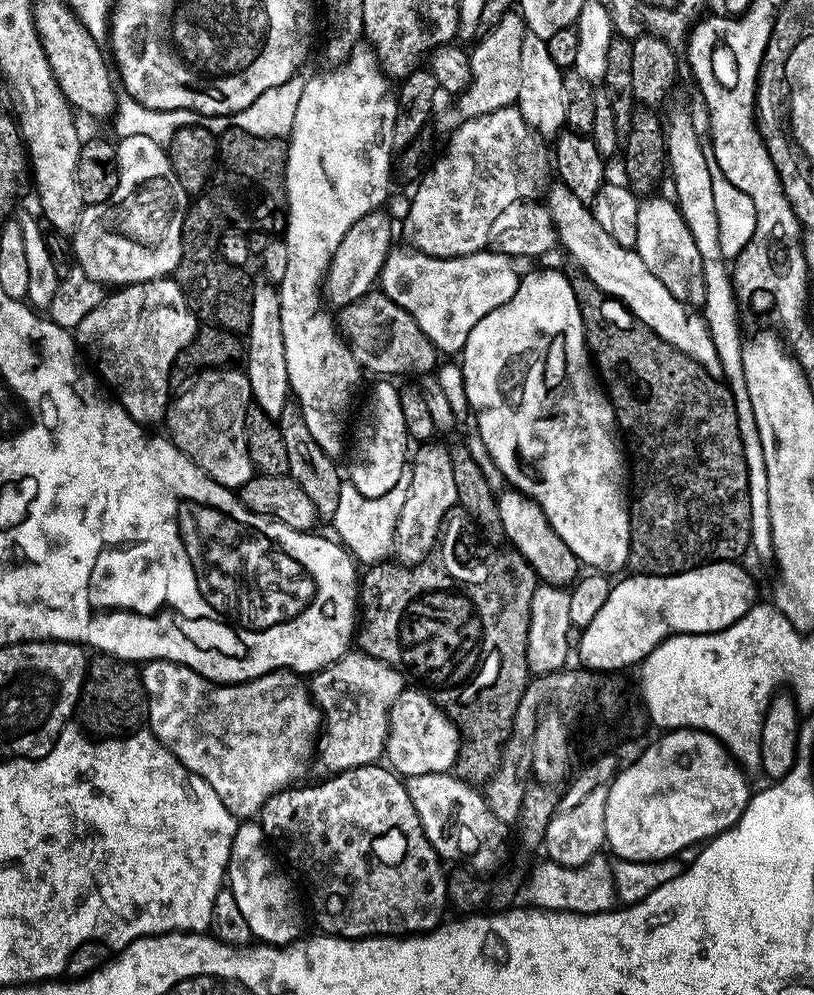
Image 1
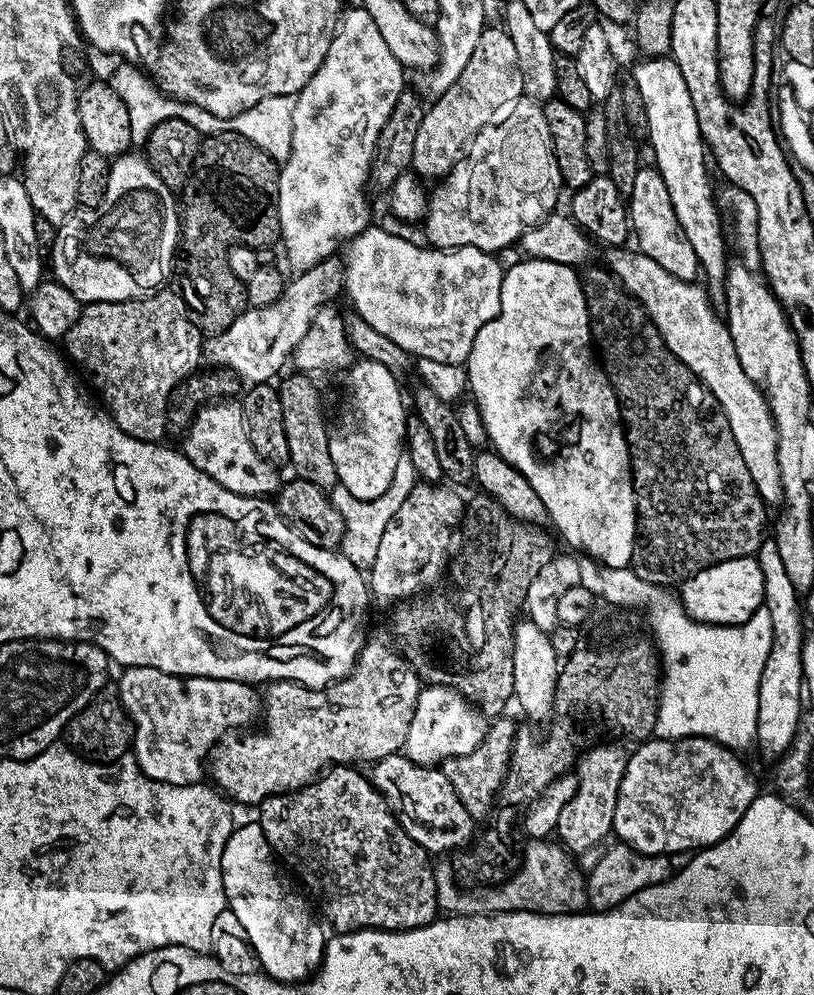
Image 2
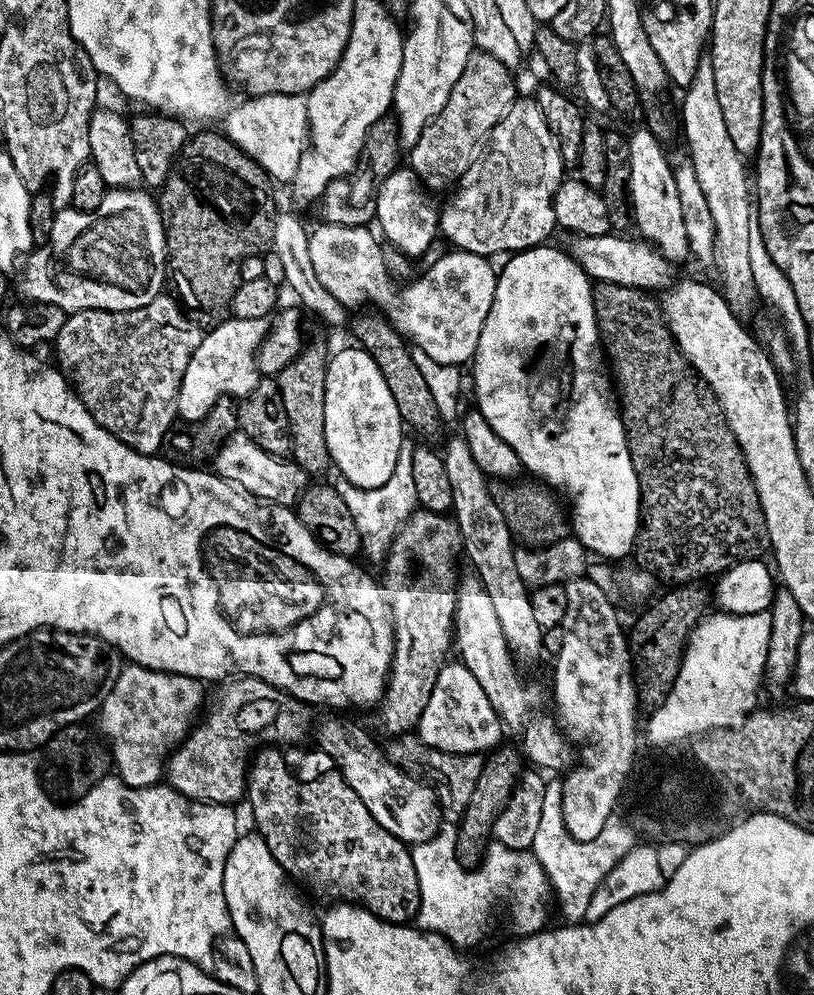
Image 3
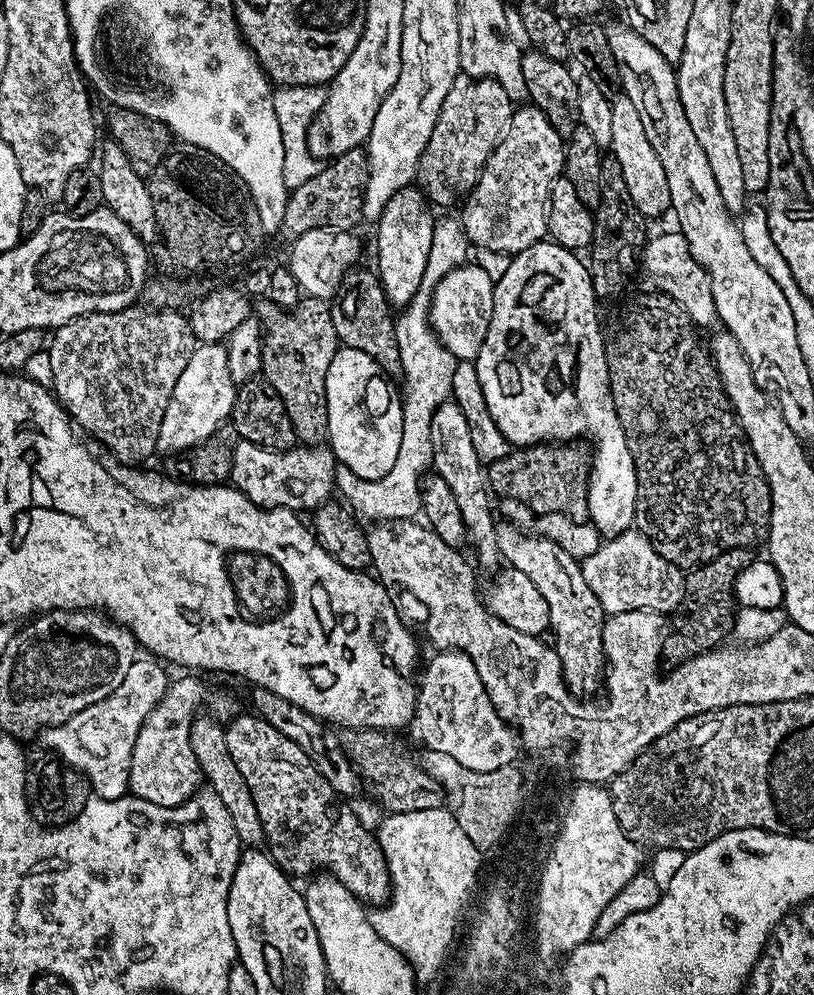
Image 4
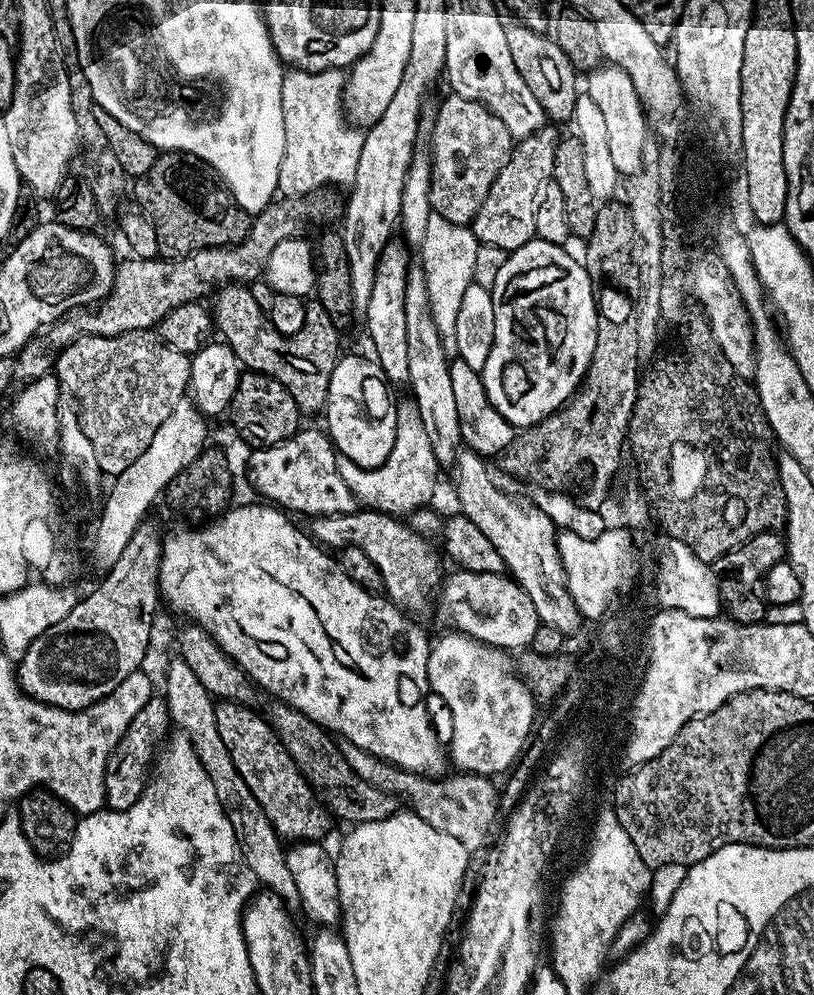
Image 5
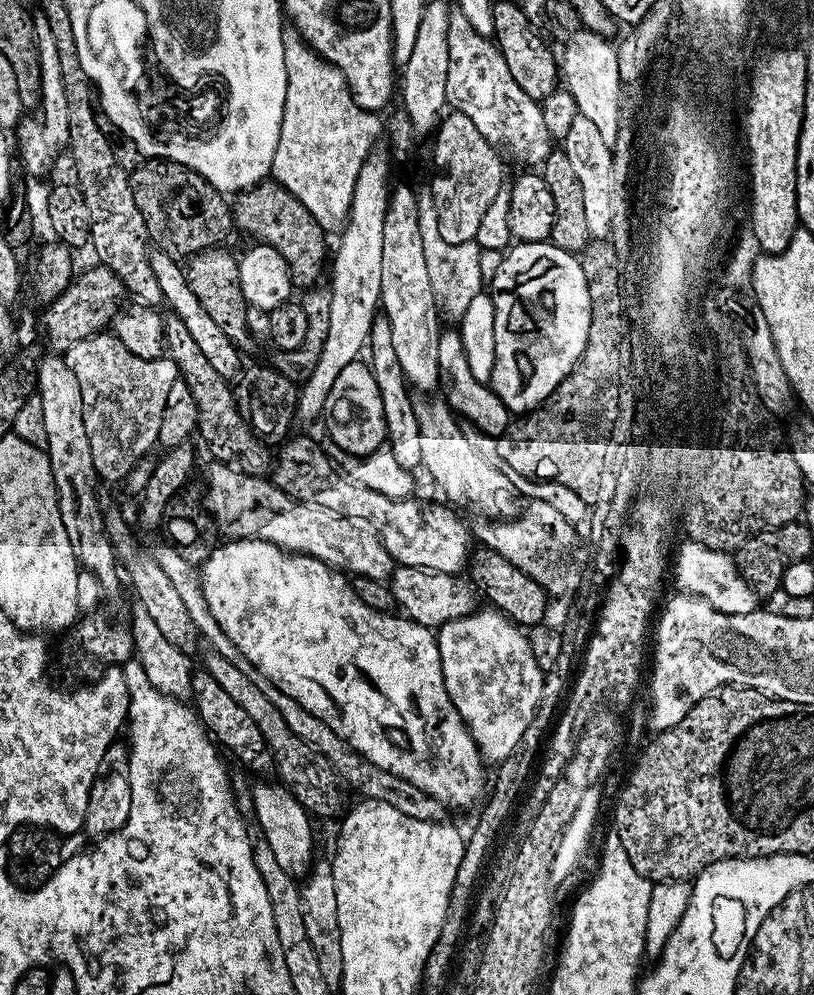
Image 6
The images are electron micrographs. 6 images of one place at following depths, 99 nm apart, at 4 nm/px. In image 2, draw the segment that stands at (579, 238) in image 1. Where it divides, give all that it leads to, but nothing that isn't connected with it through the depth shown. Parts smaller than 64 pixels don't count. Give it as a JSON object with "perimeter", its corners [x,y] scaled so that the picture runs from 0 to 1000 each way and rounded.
{"perimeter":[[[752,247],[746,253],[747,269],[762,280],[763,287],[768,289],[765,292],[787,306],[783,307],[791,317],[801,321],[816,341],[816,347],[873,392],[887,408],[892,424],[897,424],[902,444],[907,444],[907,456],[912,456],[912,464],[916,464],[916,472],[921,472],[930,496],[940,508],[957,508],[963,493],[956,476],[948,413],[943,411],[943,402],[934,387],[919,379],[916,372],[912,372],[894,327],[886,319],[885,322],[880,319],[881,311],[870,301],[869,292],[861,286],[859,289],[859,284],[818,275],[818,271],[813,271],[813,267],[808,267],[808,263],[792,253],[775,253],[771,247]]]}

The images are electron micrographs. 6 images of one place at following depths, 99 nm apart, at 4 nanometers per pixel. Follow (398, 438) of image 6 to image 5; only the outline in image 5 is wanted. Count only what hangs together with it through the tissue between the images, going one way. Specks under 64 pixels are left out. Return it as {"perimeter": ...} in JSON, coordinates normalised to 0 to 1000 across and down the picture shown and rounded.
{"perimeter":[[[478,243],[469,251],[459,275],[459,291],[455,291],[452,305],[446,307],[447,322],[452,325],[452,338],[457,341],[459,361],[472,374],[472,381],[483,387],[501,382],[502,349],[499,348],[499,283],[501,282],[501,253],[495,244]]]}

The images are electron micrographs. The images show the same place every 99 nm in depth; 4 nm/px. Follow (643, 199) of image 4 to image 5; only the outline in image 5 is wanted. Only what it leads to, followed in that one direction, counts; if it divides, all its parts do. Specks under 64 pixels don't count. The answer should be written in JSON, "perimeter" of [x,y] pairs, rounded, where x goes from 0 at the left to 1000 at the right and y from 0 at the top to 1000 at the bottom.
{"perimeter":[[[756,66],[729,68],[721,73],[720,80],[720,95],[730,98],[735,111],[740,111],[744,119],[744,140],[749,146],[749,156],[754,159],[754,167],[762,172],[763,178],[779,176],[790,167],[789,149],[796,135],[786,95],[779,90],[779,82],[774,82],[771,75]]]}

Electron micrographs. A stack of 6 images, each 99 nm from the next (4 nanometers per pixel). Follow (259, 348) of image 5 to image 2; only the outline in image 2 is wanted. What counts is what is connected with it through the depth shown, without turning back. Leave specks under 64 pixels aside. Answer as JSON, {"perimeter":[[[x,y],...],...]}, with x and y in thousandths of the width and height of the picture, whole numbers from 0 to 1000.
{"perimeter":[[[360,376],[342,386],[346,404],[346,428],[351,432],[351,444],[356,448],[354,466],[370,482],[380,482],[392,490],[407,492],[415,483],[410,472],[410,460],[405,460],[403,443],[404,427],[398,426],[398,414],[393,411],[393,394],[388,391],[385,379],[378,376]]]}

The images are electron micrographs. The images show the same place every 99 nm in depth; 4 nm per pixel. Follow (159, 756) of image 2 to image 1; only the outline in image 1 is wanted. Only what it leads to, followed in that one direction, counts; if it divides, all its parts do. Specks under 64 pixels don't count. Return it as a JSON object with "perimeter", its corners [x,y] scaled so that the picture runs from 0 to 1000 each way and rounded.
{"perimeter":[[[184,663],[172,671],[172,683],[182,702],[181,731],[216,760],[216,765],[259,790],[263,798],[273,802],[273,810],[291,822],[313,821],[338,796],[346,796],[372,785],[369,783],[377,778],[380,765],[389,755],[396,717],[380,692],[375,688],[372,691],[369,687],[357,687],[353,681],[348,674],[328,675],[314,683],[269,688],[237,671],[208,663]]]}

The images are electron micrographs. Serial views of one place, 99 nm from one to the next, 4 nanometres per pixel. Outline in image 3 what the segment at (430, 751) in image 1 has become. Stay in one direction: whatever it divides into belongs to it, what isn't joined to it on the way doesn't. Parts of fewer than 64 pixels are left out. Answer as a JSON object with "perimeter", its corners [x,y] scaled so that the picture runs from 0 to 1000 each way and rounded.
{"perimeter":[[[547,666],[538,677],[538,685],[533,685],[528,706],[523,706],[523,714],[518,714],[514,729],[516,743],[544,756],[595,758],[613,749],[609,747],[614,744],[614,732],[617,736],[617,725],[607,710],[602,710],[602,702],[597,702],[592,689],[587,689],[587,681],[582,681],[570,667]]]}

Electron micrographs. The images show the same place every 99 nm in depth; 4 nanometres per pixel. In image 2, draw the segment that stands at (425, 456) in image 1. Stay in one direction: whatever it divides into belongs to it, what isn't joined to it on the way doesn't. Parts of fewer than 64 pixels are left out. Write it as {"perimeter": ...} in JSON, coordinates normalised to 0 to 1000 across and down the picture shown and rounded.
{"perimeter":[[[545,484],[507,485],[494,509],[489,509],[489,513],[482,518],[474,533],[469,533],[469,545],[464,545],[464,561],[459,561],[459,569],[455,572],[455,595],[461,602],[463,599],[469,606],[477,607],[480,603],[496,605],[502,601],[515,600],[539,584],[536,582],[544,577],[545,570],[548,575],[552,570],[550,554],[554,553],[555,542],[560,539],[559,531],[565,527],[565,518],[570,511],[572,515],[572,503],[570,507],[569,501],[559,493],[564,494]]]}

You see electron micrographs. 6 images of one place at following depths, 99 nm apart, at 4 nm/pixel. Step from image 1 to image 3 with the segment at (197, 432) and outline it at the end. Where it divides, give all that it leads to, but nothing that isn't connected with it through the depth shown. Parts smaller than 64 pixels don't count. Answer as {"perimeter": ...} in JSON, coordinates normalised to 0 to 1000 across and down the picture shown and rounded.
{"perimeter":[[[294,432],[286,433],[265,453],[263,473],[316,504],[350,509],[362,508],[381,485],[378,475],[372,474],[357,461],[327,456],[327,452],[312,448],[312,444],[307,444],[307,440],[302,440],[302,436]]]}

